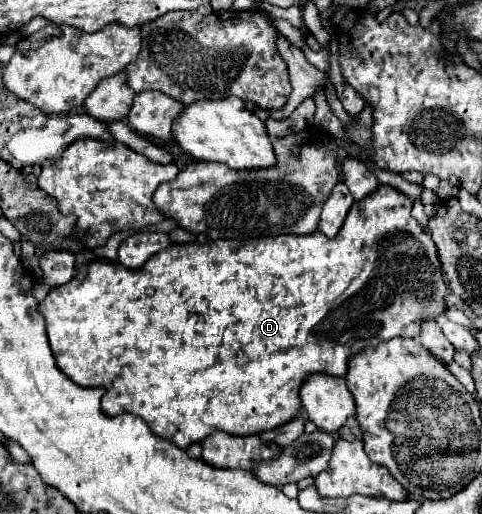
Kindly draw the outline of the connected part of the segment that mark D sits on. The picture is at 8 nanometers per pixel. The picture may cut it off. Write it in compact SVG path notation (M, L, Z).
M379 185L365 199L353 203L335 239L315 231L309 235L279 235L247 241L217 239L205 245L169 245L163 249L163 253L155 253L155 257L151 257L151 261L139 269L127 269L117 261L91 261L89 265L79 267L77 275L67 285L53 287L49 295L39 303L39 313L45 317L47 337L57 367L81 387L103 387L105 395L101 399L101 411L105 411L105 415L139 415L155 431L155 435L171 441L179 449L187 449L191 443L201 443L203 437L215 431L229 435L259 435L263 431L271 431L297 417L301 407L299 389L307 375L327 373L343 377L347 373L347 361L353 353L375 347L393 337L415 337L419 335L423 321L431 321L443 315L443 297L449 293L449 287L443 281L435 243L431 235L411 217L411 207L413 201L407 195L391 185Z

